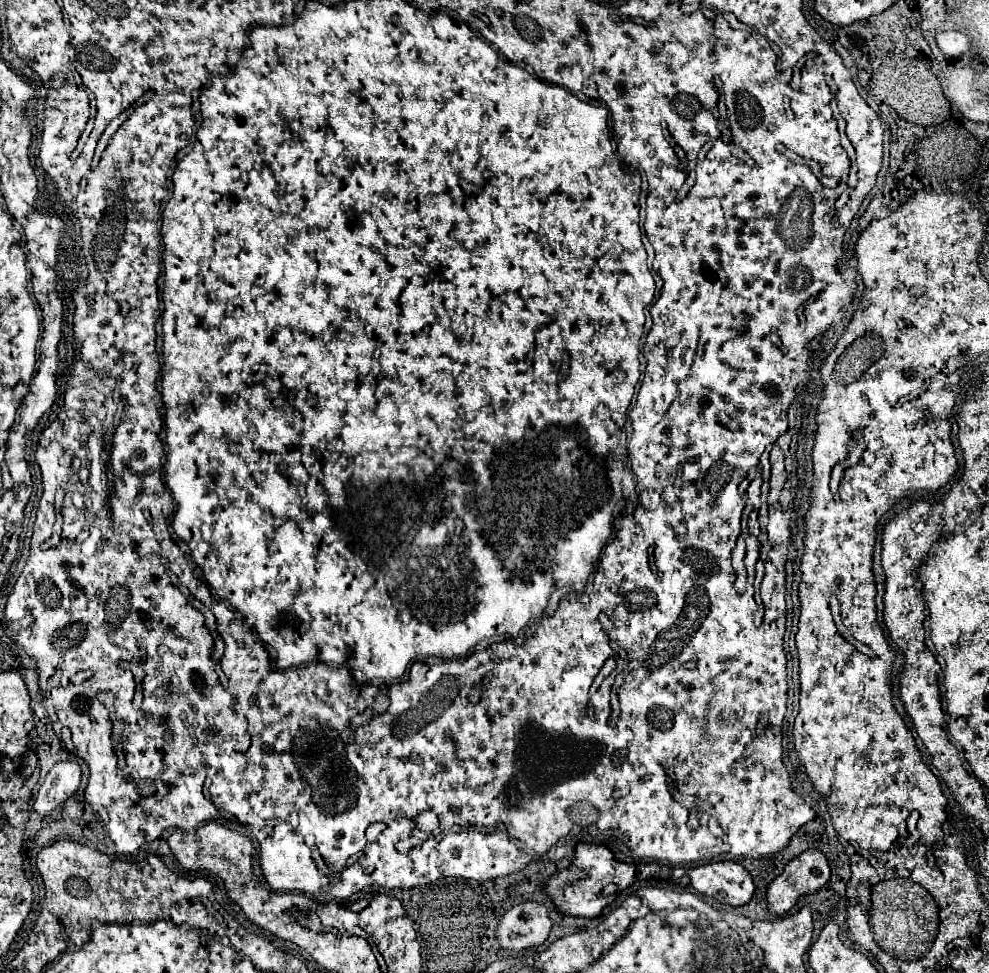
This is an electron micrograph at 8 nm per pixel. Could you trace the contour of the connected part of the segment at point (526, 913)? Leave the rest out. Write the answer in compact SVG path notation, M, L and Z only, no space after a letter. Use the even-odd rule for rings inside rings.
M522 903L504 915L496 929L496 941L502 949L524 951L542 945L552 929L548 911L540 903Z

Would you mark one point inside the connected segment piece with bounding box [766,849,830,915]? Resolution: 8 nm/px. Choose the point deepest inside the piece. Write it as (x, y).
(808, 872)

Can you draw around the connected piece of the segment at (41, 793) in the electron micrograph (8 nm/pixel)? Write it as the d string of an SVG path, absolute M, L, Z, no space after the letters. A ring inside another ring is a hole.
M66 761L66 763L54 765L36 793L36 799L34 799L36 813L48 815L60 803L72 797L78 787L80 787L80 765L78 763Z

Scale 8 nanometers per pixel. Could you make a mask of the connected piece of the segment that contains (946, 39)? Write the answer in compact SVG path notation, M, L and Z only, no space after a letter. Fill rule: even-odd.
M944 31L936 37L936 41L938 41L940 51L948 57L958 57L958 55L966 53L970 47L970 39L958 31Z

